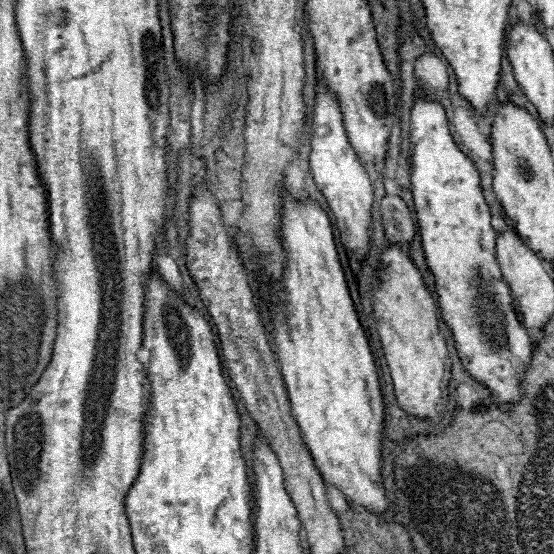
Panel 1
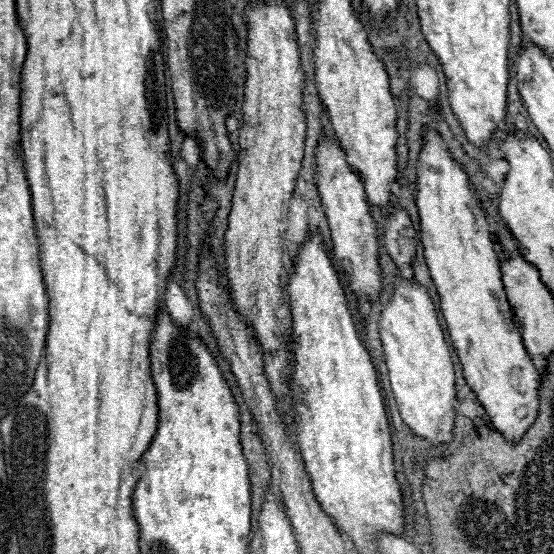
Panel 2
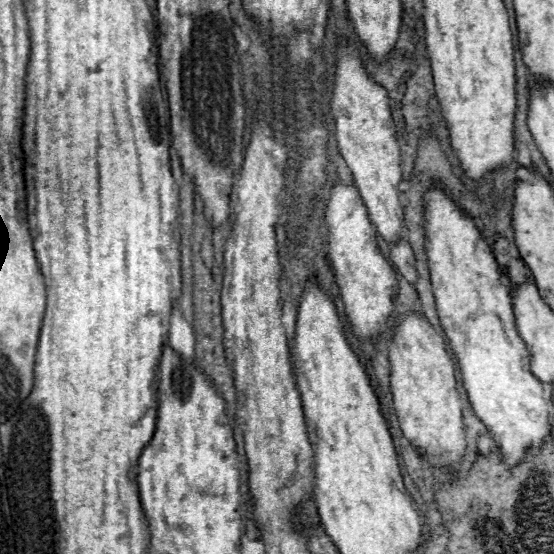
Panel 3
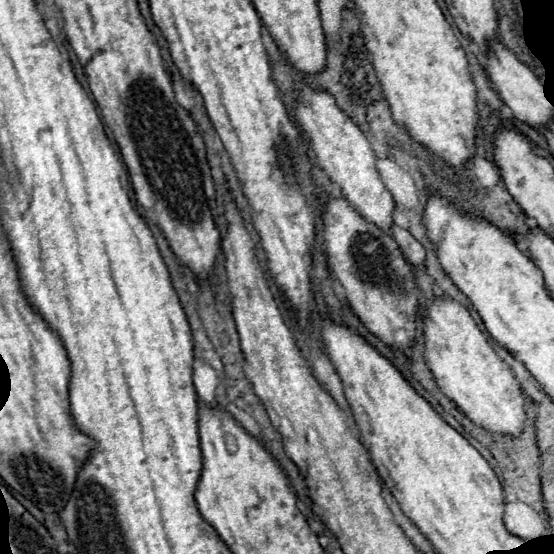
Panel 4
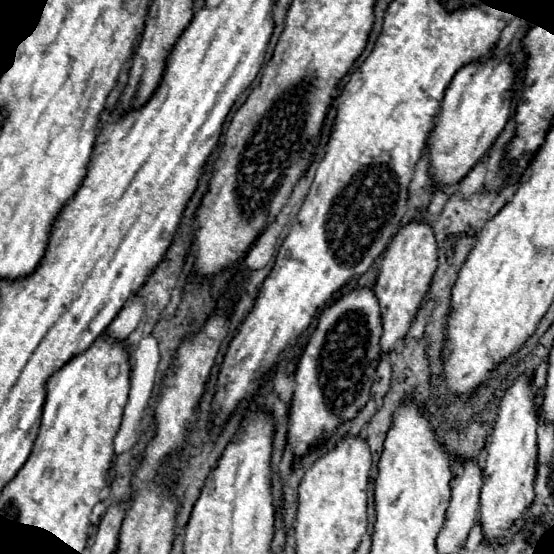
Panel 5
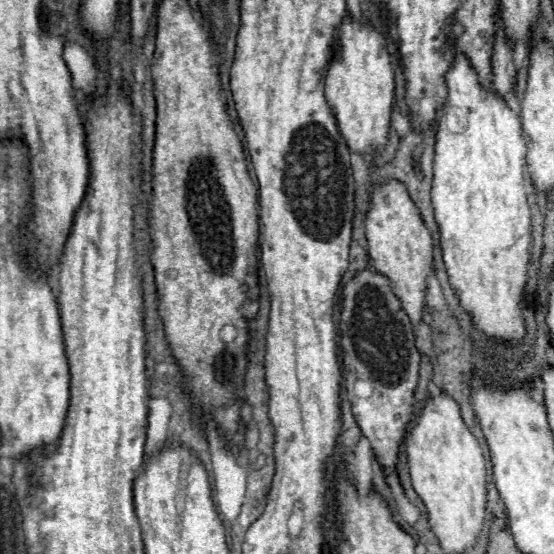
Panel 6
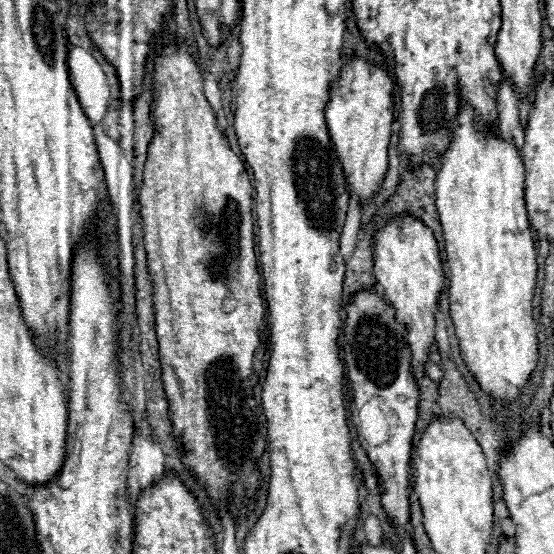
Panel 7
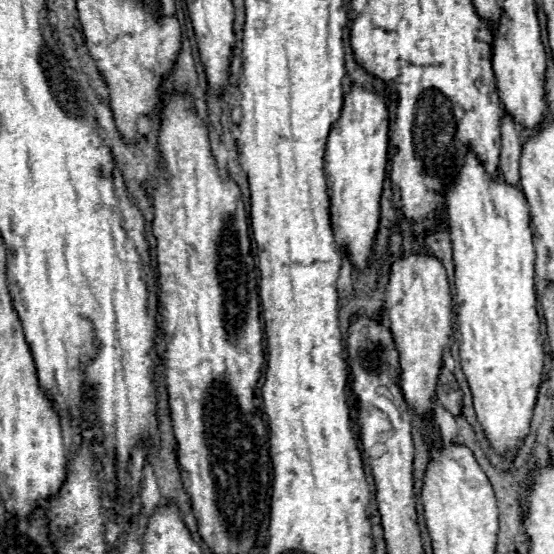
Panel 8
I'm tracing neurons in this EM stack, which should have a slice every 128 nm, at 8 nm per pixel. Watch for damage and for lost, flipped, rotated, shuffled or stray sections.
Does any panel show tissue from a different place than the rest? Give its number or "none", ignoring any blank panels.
none

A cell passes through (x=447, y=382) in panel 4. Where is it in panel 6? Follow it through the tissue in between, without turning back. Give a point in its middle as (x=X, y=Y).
(x=449, y=473)

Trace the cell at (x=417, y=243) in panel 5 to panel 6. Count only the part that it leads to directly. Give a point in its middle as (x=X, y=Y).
(x=399, y=245)

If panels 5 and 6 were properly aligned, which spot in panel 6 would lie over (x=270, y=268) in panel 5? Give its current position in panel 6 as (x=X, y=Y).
(x=266, y=273)

